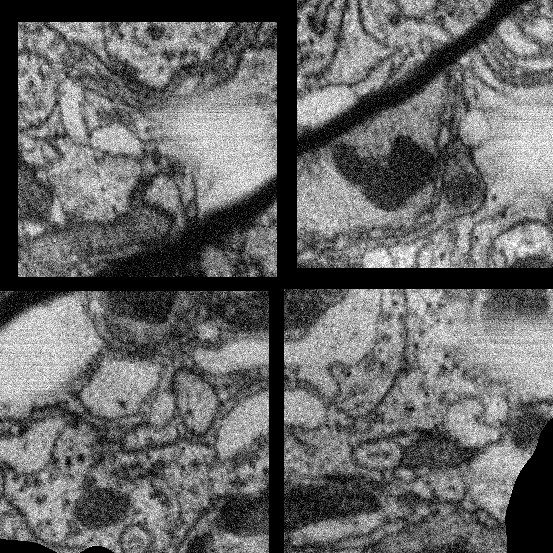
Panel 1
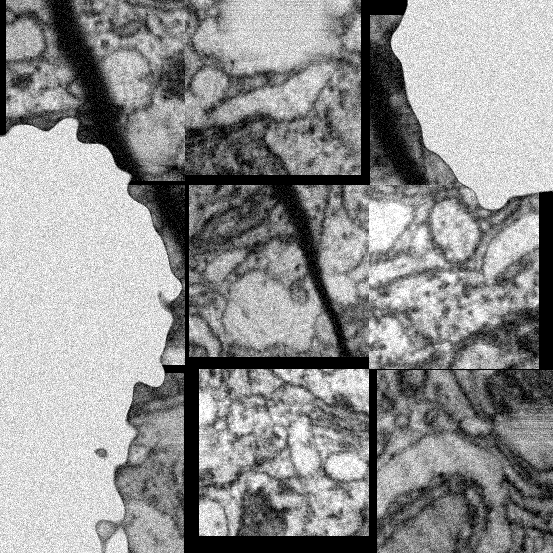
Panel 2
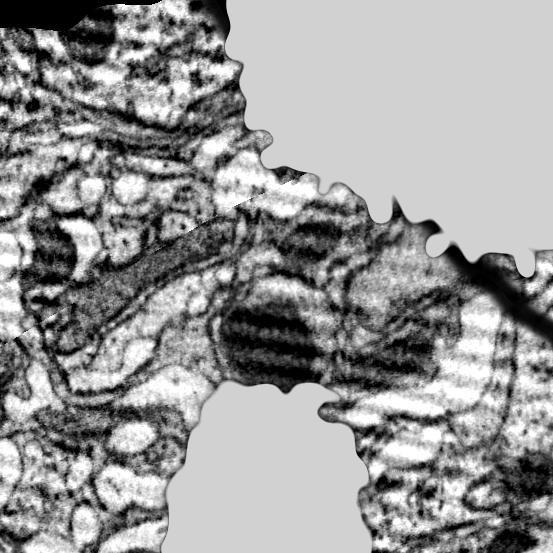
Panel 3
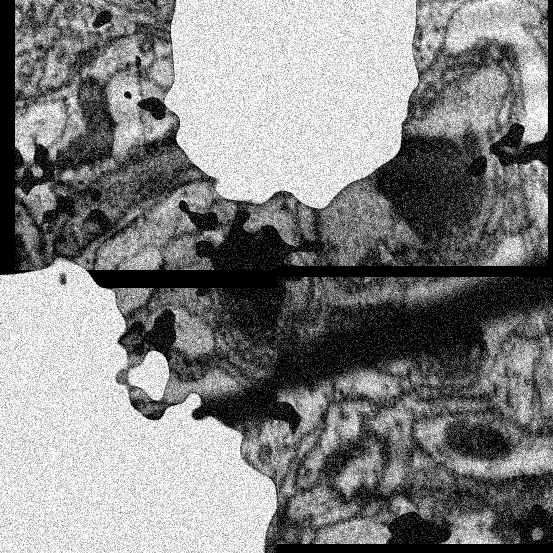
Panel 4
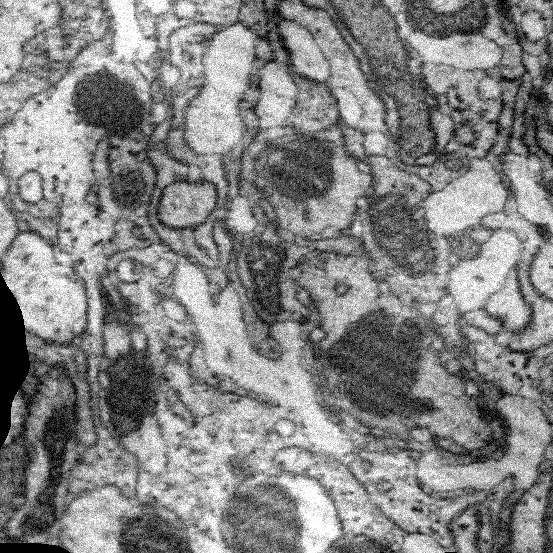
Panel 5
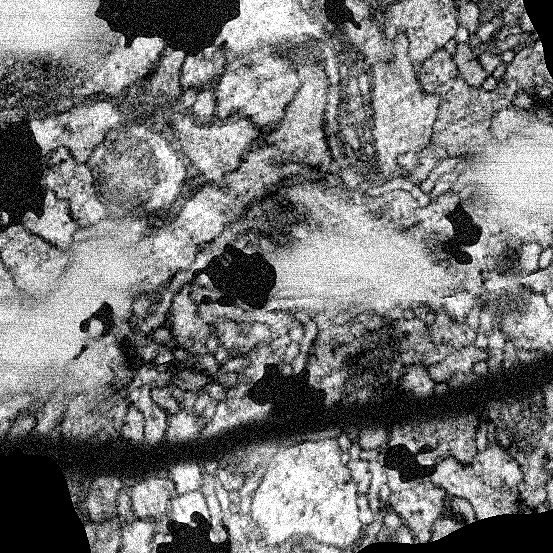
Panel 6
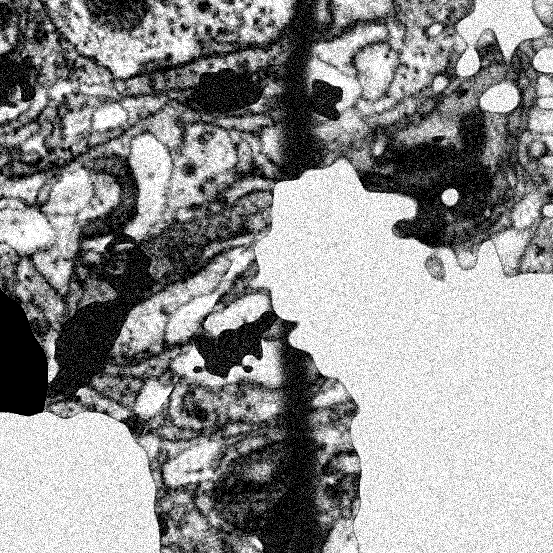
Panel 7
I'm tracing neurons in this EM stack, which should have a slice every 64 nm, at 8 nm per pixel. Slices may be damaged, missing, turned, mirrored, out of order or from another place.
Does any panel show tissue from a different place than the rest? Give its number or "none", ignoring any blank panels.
6

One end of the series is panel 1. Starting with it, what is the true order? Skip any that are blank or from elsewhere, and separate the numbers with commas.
1, 2, 3, 4, 5, 7

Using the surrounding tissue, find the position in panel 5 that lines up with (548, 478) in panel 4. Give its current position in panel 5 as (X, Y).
(29, 486)

